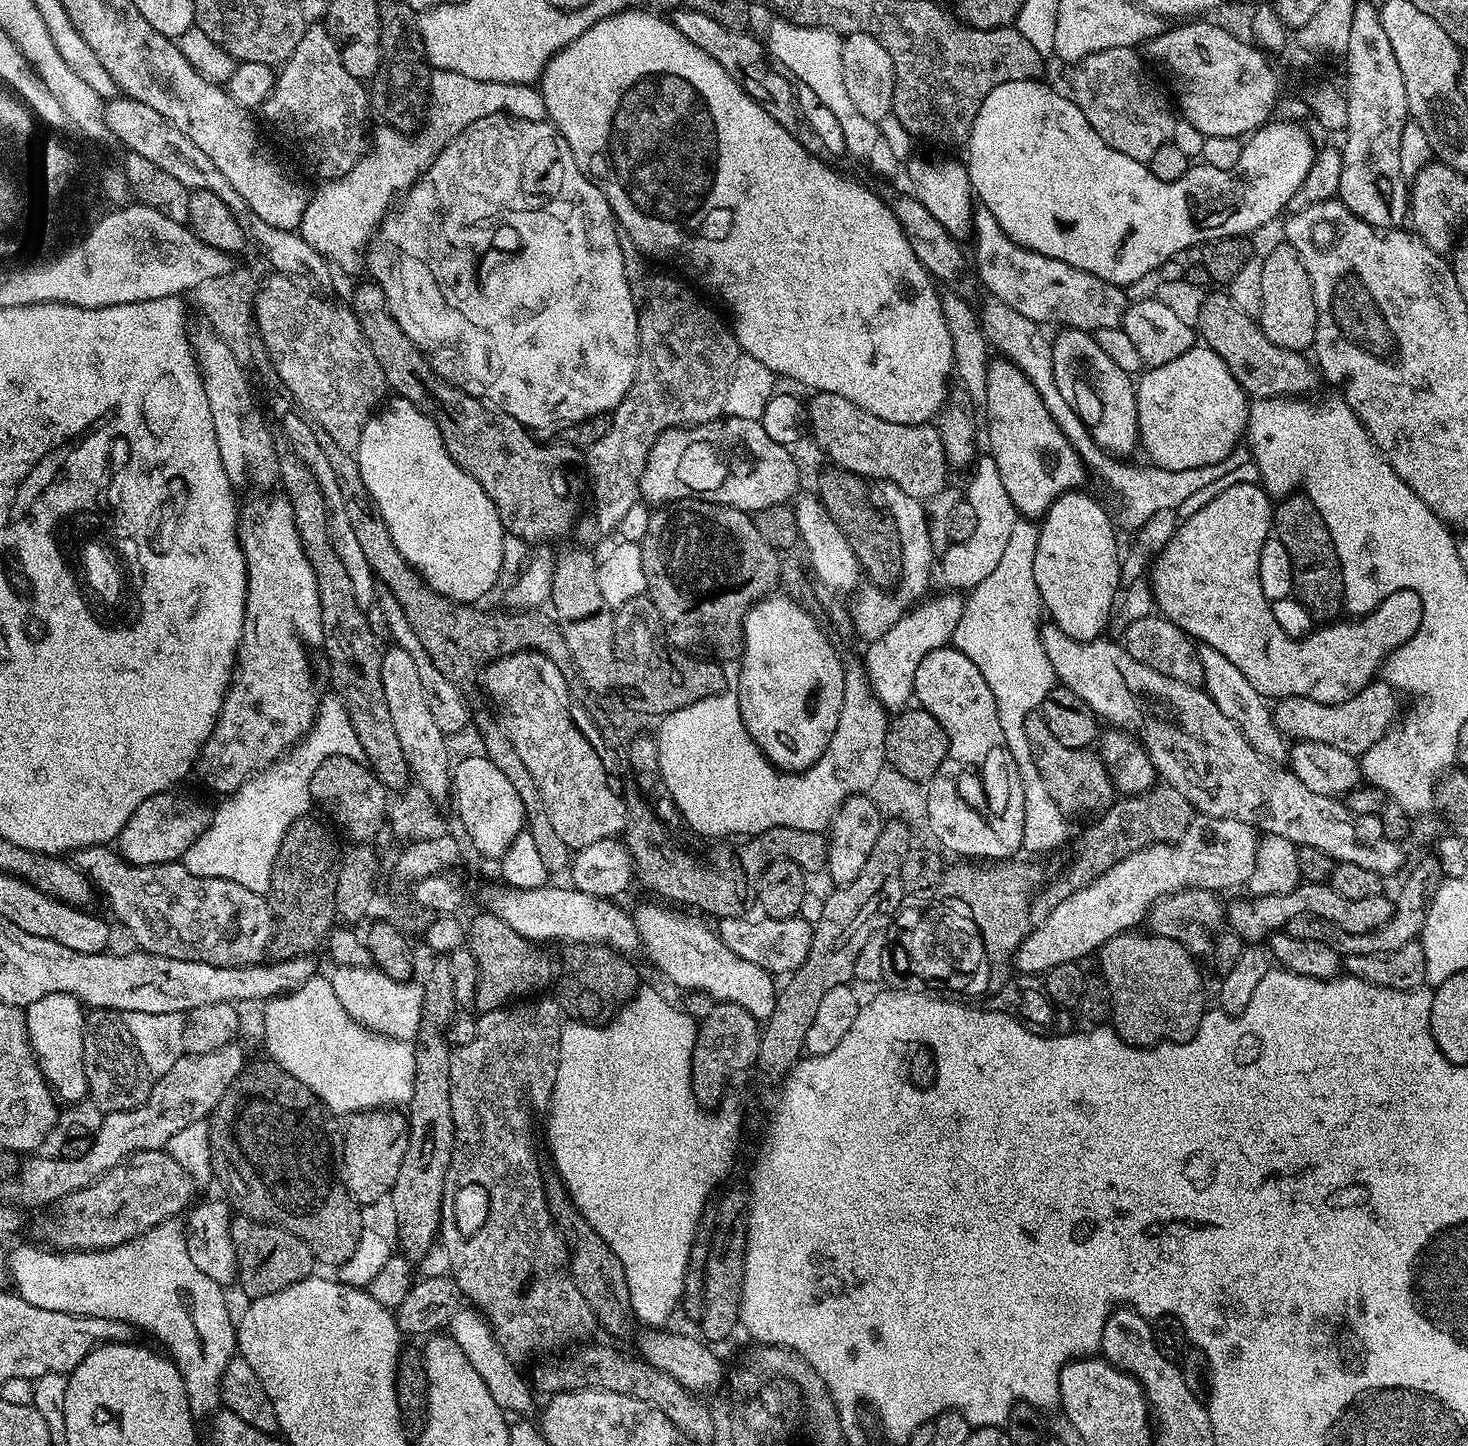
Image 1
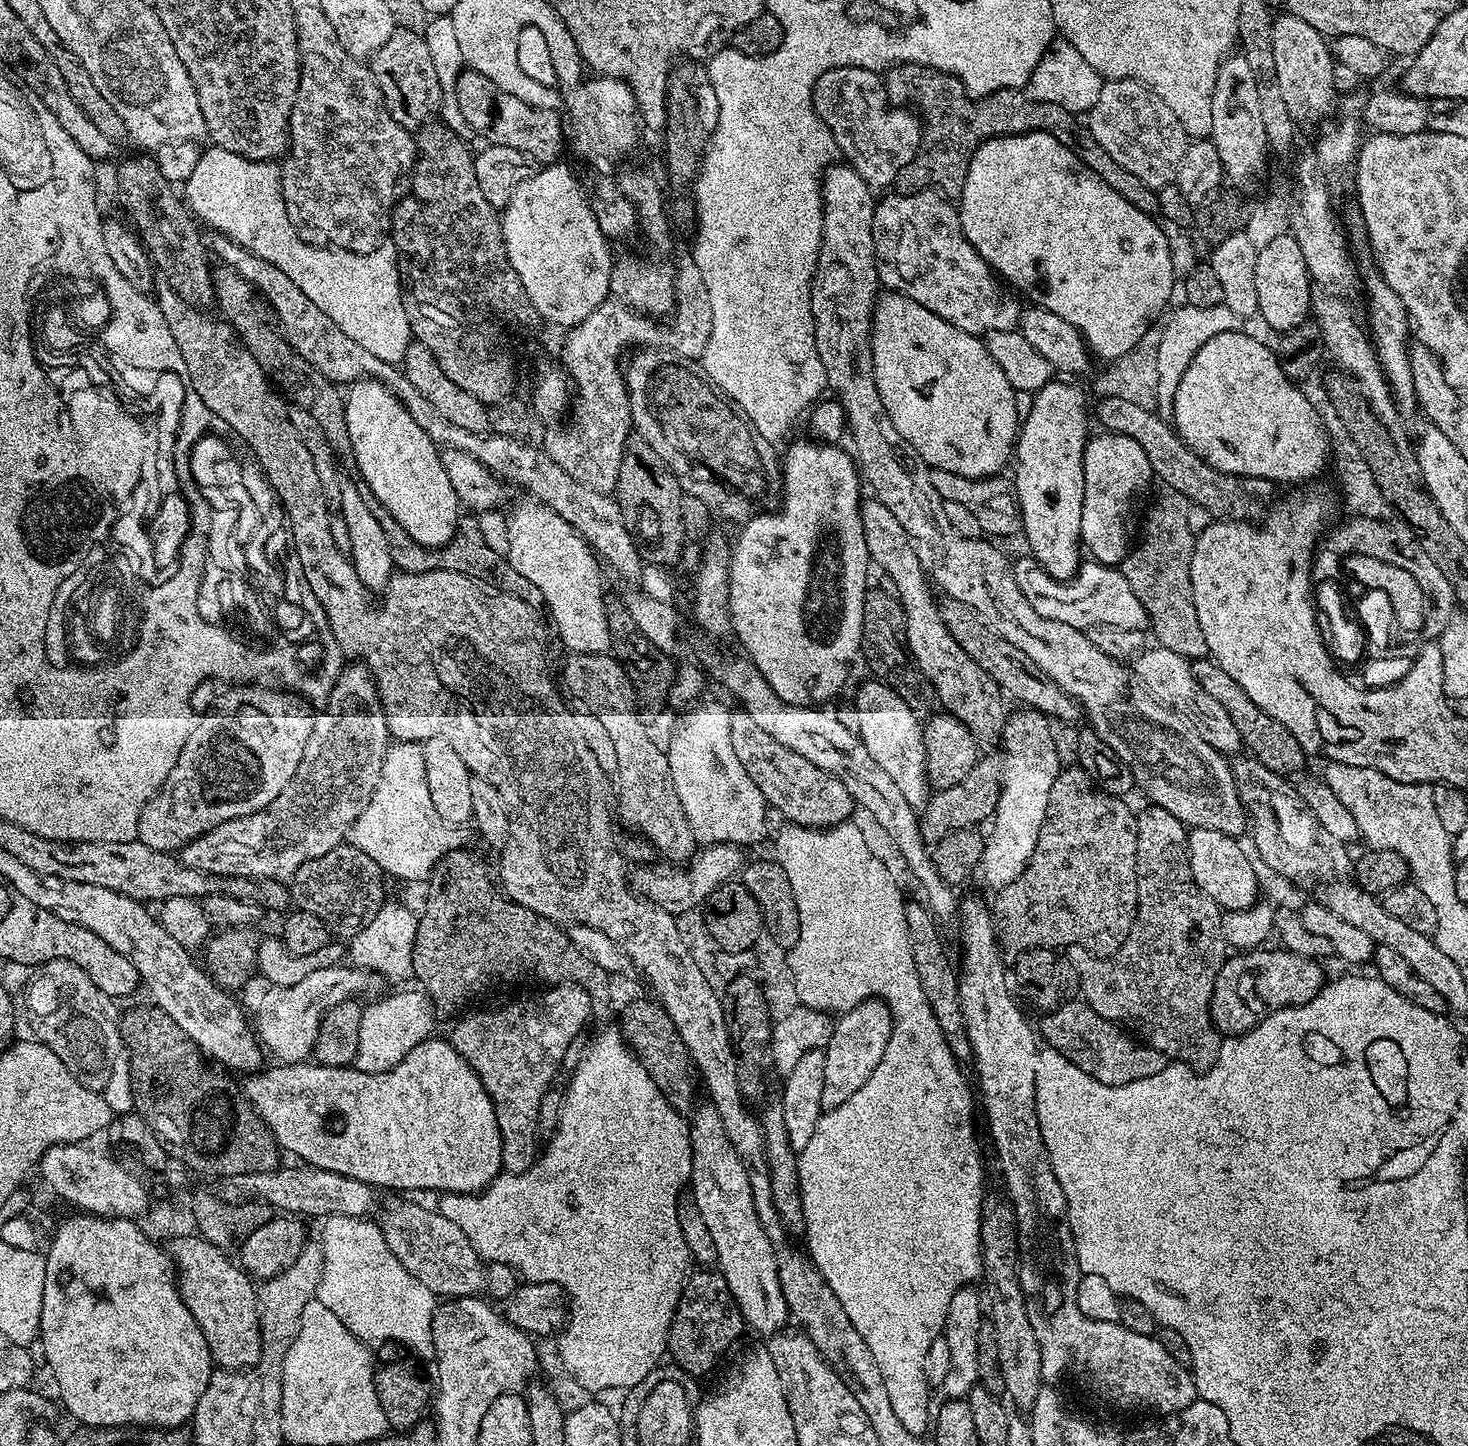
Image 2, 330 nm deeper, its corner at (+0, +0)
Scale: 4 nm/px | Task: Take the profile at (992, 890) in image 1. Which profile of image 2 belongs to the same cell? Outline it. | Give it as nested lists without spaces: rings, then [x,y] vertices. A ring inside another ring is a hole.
[[[1078,766],[1061,767],[1058,778],[1054,778],[1054,786],[1050,786],[1050,802],[1046,810],[1046,818],[1042,822],[1042,830],[1038,834],[1038,846],[1035,847],[1035,860],[1031,868],[1024,873],[1020,881],[1008,888],[1000,898],[999,906],[991,905],[992,927],[996,929],[996,940],[1000,943],[1000,950],[1005,957],[1015,958],[1024,952],[1034,950],[1037,944],[1047,948],[1050,944],[1068,944],[1069,941],[1086,942],[1088,948],[1100,952],[1100,932],[1108,932],[1108,952],[1124,940],[1124,932],[1128,932],[1128,920],[1132,920],[1132,896],[1136,896],[1136,884],[1132,878],[1136,875],[1136,855],[1138,854],[1138,826],[1136,825],[1136,812],[1128,805],[1127,799],[1111,796],[1102,791],[1092,781],[1090,774],[1086,774]]]

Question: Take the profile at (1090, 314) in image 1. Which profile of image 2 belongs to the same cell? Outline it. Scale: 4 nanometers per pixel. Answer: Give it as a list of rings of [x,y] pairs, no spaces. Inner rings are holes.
[[[925,190],[915,192],[909,196],[901,196],[899,194],[891,194],[885,200],[881,199],[877,203],[874,210],[874,222],[872,229],[874,230],[874,250],[876,251],[876,273],[880,276],[881,285],[885,289],[894,292],[903,292],[904,295],[914,298],[914,302],[918,302],[922,306],[926,306],[926,310],[930,310],[934,314],[938,314],[938,318],[949,320],[954,326],[958,326],[958,330],[966,330],[971,336],[983,337],[985,334],[994,331],[1010,331],[1019,325],[1021,320],[1022,305],[1020,306],[1017,293],[1010,290],[1009,285],[1005,283],[1001,277],[993,272],[992,267],[982,258],[982,254],[978,254],[978,250],[974,250],[974,246],[966,238],[966,234],[962,230],[962,222],[960,221],[959,207],[949,197],[935,191]]]

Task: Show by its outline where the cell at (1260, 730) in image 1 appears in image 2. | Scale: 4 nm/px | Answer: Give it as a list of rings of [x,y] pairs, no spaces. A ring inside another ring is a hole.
[[[1024,554],[1020,561],[1012,564],[1012,573],[1018,588],[1026,594],[1026,602],[1030,602],[1042,618],[1054,618],[1054,622],[1066,622],[1066,626],[1081,630],[1090,626],[1119,626],[1121,630],[1144,632],[1149,627],[1146,610],[1119,567],[1088,558],[1072,579],[1056,580],[1031,554]]]

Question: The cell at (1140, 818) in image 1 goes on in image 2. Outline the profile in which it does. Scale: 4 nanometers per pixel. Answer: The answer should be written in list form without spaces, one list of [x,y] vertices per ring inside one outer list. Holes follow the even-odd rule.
[[[1149,803],[1148,808],[1139,809],[1136,812],[1136,825],[1138,826],[1138,854],[1136,855],[1136,874],[1140,878],[1140,924],[1136,924],[1136,932],[1132,932],[1132,940],[1128,940],[1128,948],[1116,956],[1116,964],[1108,968],[1106,978],[1099,982],[1092,982],[1087,987],[1088,996],[1092,1004],[1105,1016],[1112,1016],[1112,1020],[1124,1020],[1124,1024],[1132,1024],[1132,1028],[1140,1028],[1139,1039],[1145,1045],[1156,1044],[1154,1050],[1158,1050],[1161,1056],[1168,1057],[1169,1061],[1187,1064],[1189,1068],[1202,1073],[1218,1062],[1218,1054],[1222,1043],[1222,1033],[1212,1025],[1210,1014],[1210,1002],[1214,994],[1214,982],[1218,978],[1218,970],[1222,970],[1226,959],[1226,945],[1224,935],[1220,933],[1220,917],[1222,910],[1206,894],[1200,892],[1200,887],[1194,882],[1190,874],[1190,862],[1188,861],[1188,833],[1189,829],[1174,814],[1170,814],[1165,808],[1159,808],[1156,804]]]

